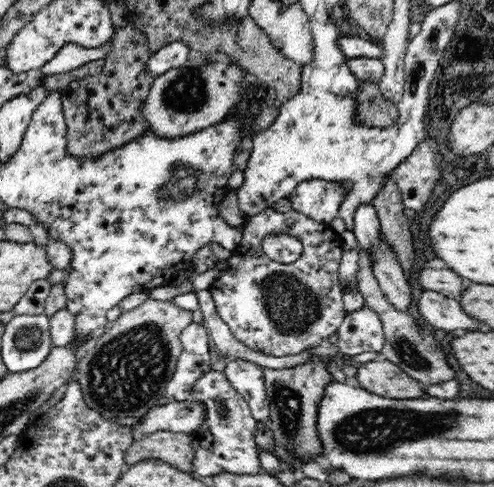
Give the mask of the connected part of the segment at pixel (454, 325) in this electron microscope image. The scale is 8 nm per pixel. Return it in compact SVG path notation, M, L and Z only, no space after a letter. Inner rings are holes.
M422 290L417 299L420 316L437 330L478 330L478 320L468 318L458 300L450 300L442 294Z

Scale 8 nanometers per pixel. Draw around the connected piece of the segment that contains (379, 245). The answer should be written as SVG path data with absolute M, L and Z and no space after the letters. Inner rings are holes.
M382 233L378 238L378 242L372 244L369 256L372 272L388 302L398 310L406 312L408 306L412 304L410 284L395 250Z

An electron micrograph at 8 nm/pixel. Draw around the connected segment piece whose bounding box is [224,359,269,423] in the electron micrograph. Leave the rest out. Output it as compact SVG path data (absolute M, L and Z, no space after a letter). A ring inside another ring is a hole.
M233 359L224 372L230 384L245 399L253 417L258 422L268 423L269 403L264 368L249 361Z

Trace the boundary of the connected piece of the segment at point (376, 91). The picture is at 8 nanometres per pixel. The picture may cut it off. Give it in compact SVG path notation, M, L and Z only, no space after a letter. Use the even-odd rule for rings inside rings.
M364 78L358 80L358 88L354 92L354 115L358 125L386 129L393 127L398 120L397 103L383 98L378 80Z

